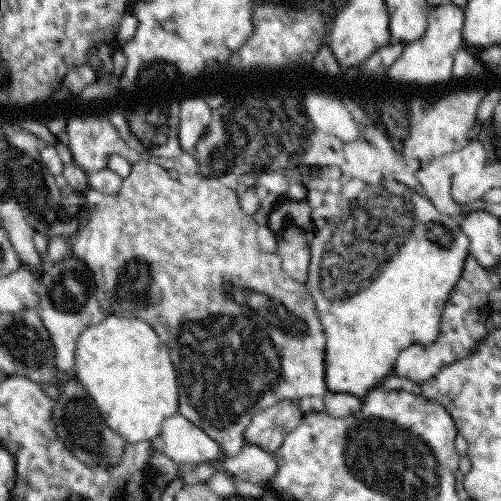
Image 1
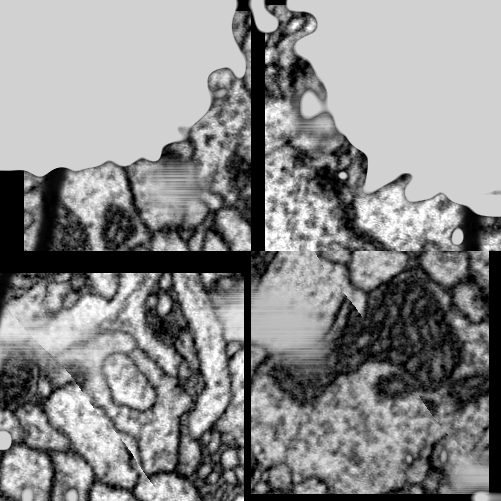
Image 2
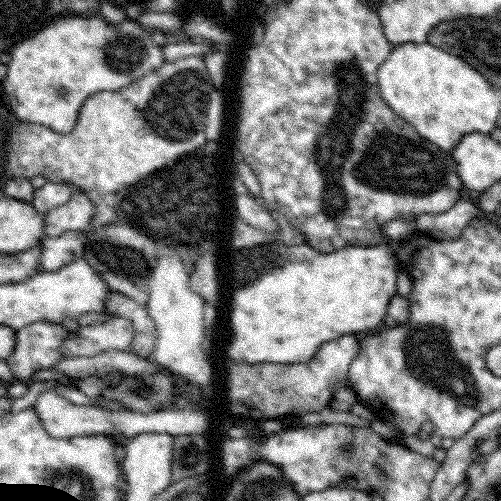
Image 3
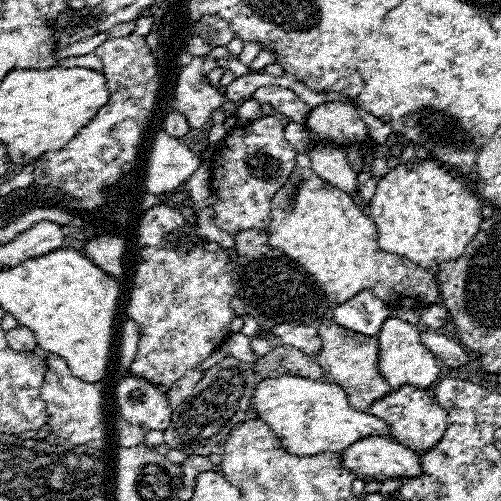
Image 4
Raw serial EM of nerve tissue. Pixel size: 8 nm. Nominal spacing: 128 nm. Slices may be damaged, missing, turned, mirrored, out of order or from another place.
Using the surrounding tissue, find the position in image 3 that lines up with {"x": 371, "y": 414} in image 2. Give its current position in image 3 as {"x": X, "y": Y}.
{"x": 293, "y": 124}

